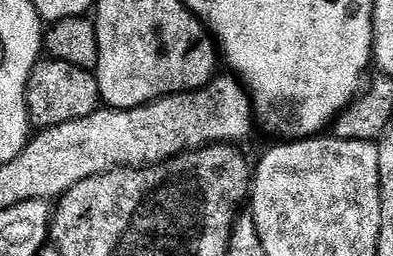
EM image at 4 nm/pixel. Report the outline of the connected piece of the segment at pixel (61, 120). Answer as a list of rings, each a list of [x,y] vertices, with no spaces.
[[[50,58],[40,60],[30,73],[26,89],[26,108],[30,113],[31,127],[38,130],[68,124],[72,120],[84,120],[84,116],[92,116],[100,109],[101,102],[97,77],[89,70],[76,68],[76,64],[64,64]]]

